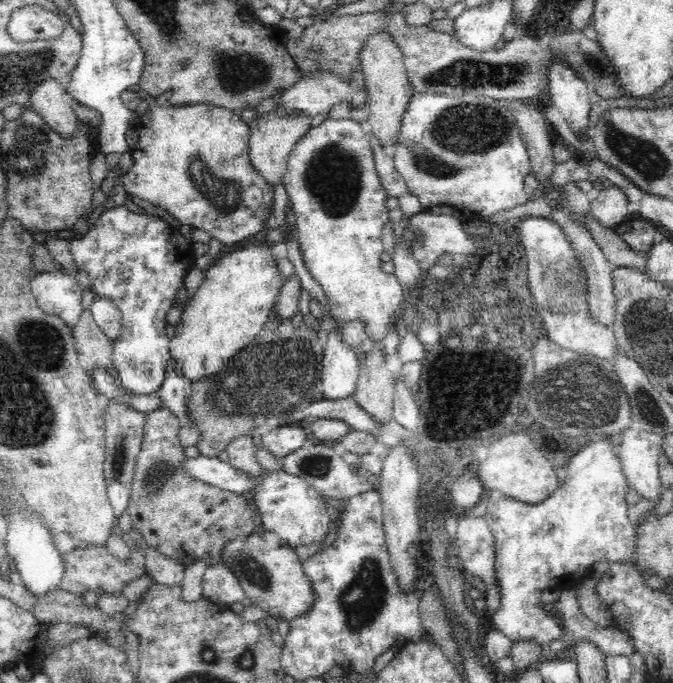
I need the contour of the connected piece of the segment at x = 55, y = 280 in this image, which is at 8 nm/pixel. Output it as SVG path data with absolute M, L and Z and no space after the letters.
M63 269L34 273L31 289L45 313L59 316L72 329L76 326L84 307L83 291L74 274Z

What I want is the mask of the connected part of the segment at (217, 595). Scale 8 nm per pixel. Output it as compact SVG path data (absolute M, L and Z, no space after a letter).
M224 563L210 565L202 577L203 597L224 603L227 606L241 602L245 597L244 589L232 569Z

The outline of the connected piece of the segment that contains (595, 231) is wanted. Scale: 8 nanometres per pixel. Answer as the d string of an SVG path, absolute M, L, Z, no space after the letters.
M591 208L588 210L588 216L584 216L584 218L572 216L572 219L580 221L592 233L598 247L602 249L604 256L613 265L646 271L646 268L648 268L648 252L634 251L625 240L620 239L620 235L614 233L613 229L600 226L600 223L592 216Z

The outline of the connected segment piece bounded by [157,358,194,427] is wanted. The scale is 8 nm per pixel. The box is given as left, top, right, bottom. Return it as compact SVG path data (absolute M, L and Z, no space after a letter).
M170 358L169 363L166 364L166 378L162 387L157 390L157 394L161 397L165 406L172 411L181 426L192 427L194 426L193 419L189 416L186 402L188 394L185 394L186 390L184 390L188 386L186 381L179 374L179 369L176 367L173 358Z

